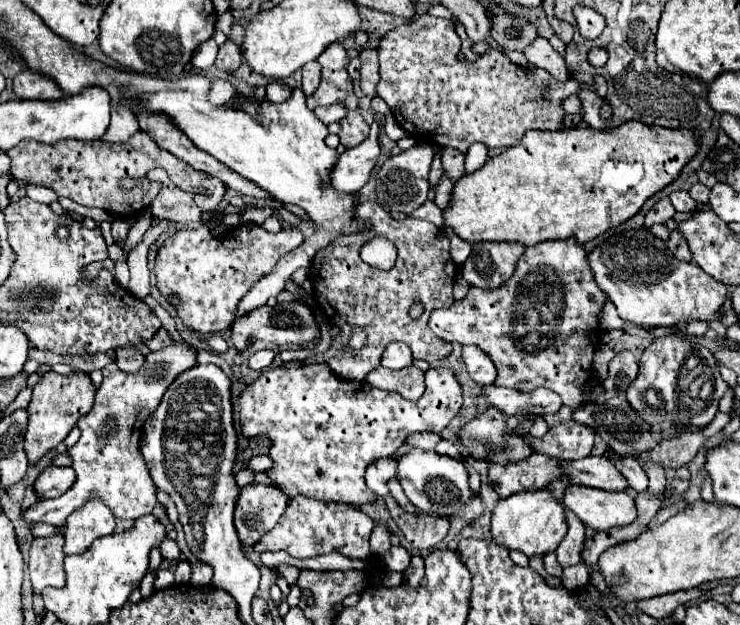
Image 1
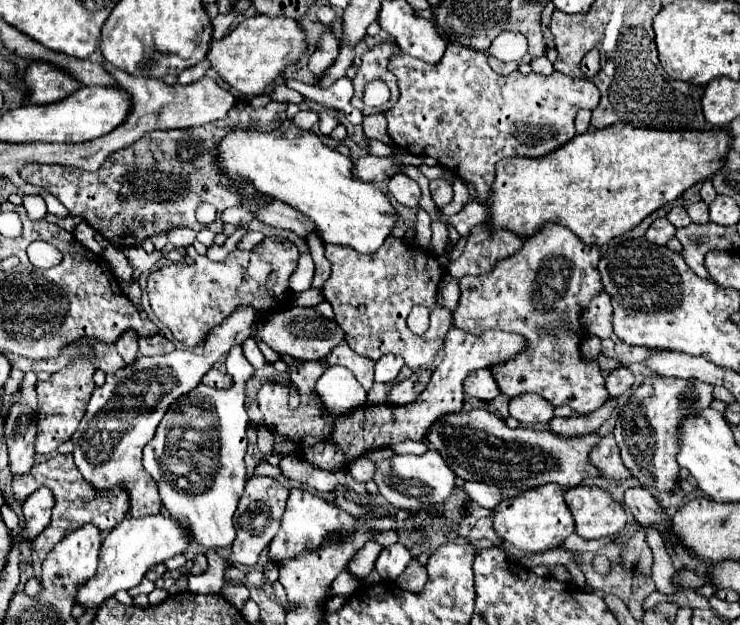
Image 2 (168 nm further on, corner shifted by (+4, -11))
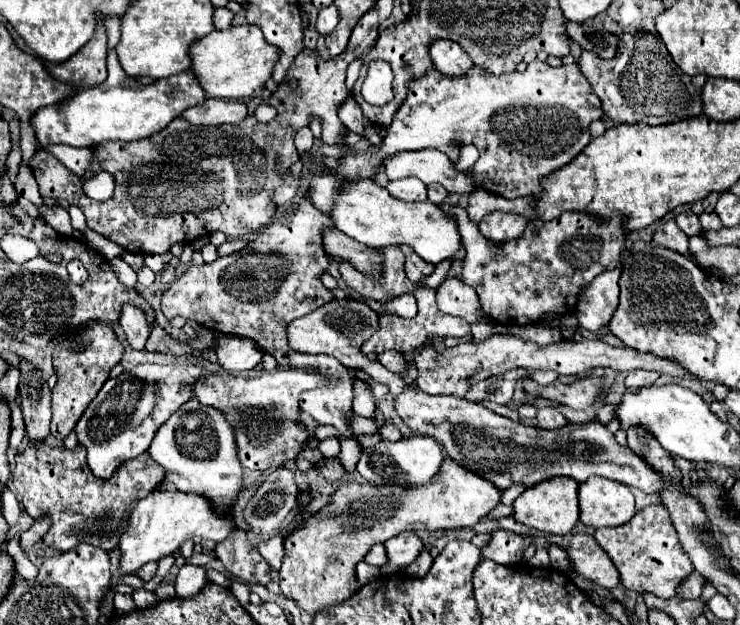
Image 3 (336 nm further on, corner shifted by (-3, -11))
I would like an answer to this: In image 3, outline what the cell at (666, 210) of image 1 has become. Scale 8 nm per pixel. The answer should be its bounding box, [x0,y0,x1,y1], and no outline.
[652,219,688,253]

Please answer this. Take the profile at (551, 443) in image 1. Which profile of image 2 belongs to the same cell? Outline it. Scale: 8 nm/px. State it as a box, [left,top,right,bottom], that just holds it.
[549,399,617,435]

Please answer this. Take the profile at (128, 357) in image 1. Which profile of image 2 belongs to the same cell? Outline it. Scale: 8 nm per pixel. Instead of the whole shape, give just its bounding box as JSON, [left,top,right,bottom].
[115,329,137,363]

